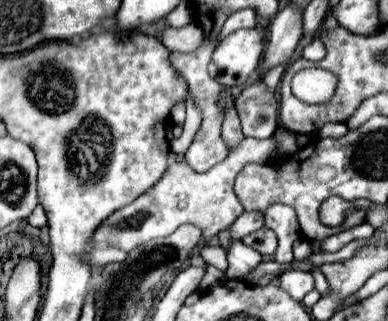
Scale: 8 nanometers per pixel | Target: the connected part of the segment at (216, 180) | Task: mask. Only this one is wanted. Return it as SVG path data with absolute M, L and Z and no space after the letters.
M245 138L237 150L233 150L223 162L219 162L209 172L197 174L193 172L185 162L177 160L171 162L165 176L149 188L145 194L141 194L135 202L127 204L125 208L117 210L115 216L109 216L105 224L97 230L97 236L93 238L95 244L113 244L123 250L133 250L149 240L165 238L175 232L181 224L195 224L202 231L200 245L205 245L221 230L228 228L244 211L244 208L234 192L234 183L241 168L249 162L267 164L275 158L275 140L257 140L257 138Z

